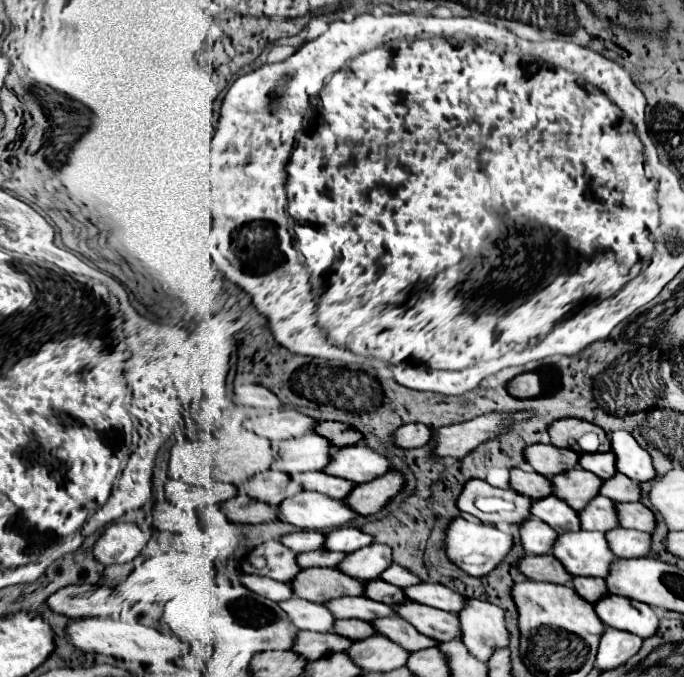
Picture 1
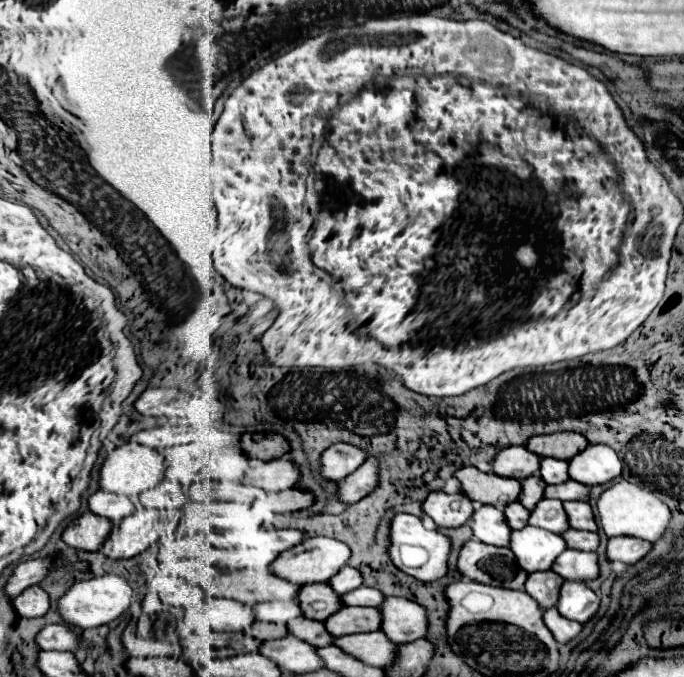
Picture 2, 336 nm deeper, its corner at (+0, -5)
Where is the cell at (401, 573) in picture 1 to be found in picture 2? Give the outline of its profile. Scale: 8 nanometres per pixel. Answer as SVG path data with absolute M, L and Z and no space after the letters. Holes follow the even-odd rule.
M344 565L344 567L342 567L342 569L328 581L328 585L330 585L338 595L348 593L348 591L352 591L352 589L356 589L356 587L362 585L360 571L356 571L354 567Z

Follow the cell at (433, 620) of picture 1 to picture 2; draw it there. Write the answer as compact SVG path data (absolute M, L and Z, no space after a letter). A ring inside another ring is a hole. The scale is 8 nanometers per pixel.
M342 607L326 621L326 631L334 637L350 633L368 633L380 629L380 611L374 607Z

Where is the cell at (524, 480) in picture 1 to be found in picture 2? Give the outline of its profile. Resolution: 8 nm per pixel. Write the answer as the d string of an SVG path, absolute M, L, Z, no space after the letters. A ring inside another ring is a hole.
M462 467L454 473L460 481L460 491L476 503L492 505L492 507L506 507L508 503L516 501L520 495L520 481L504 479L494 473L482 473L476 467Z

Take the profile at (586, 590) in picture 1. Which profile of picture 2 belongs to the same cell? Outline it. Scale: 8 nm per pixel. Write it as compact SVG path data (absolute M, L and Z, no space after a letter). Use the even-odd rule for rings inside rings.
M536 571L528 575L524 589L542 609L548 609L556 605L562 581L564 579L560 579L560 575L556 575L554 571Z

